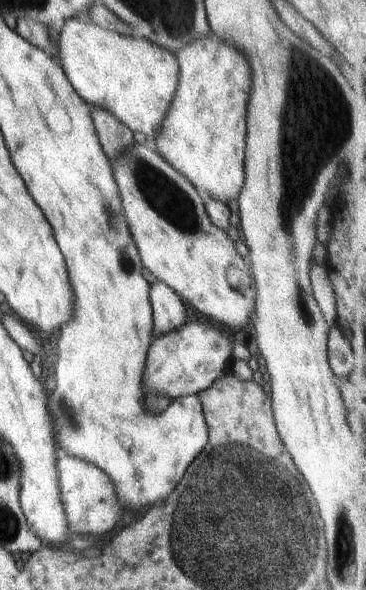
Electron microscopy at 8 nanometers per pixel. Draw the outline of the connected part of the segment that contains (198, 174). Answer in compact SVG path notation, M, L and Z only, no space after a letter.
M213 33L186 44L175 55L179 65L179 82L166 115L163 115L159 132L150 144L197 190L207 192L216 201L234 206L244 187L246 114L251 88L250 66L240 51L228 43L223 43Z

